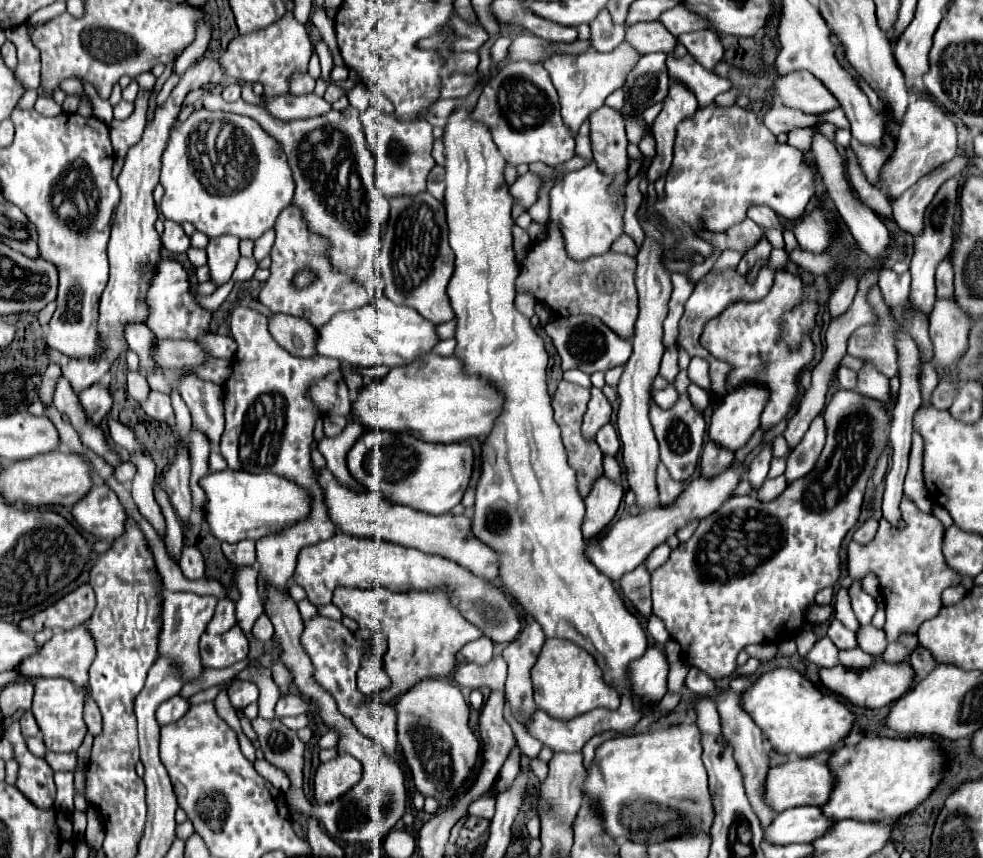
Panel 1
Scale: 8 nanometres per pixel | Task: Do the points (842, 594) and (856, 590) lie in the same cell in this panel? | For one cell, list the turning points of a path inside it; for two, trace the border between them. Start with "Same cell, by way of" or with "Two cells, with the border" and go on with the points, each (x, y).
Two cells, with the border (848, 588), (854, 614), (856, 615), (856, 618), (858, 619), (858, 622), (861, 625)

